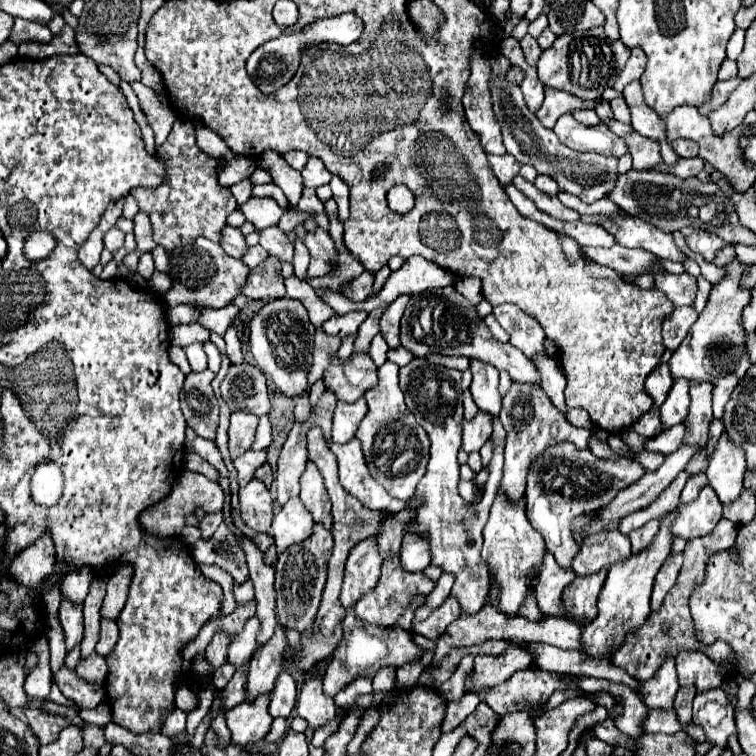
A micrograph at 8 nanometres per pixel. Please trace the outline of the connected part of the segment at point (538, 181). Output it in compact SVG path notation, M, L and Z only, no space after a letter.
M539 174L537 178L535 178L535 186L541 190L541 192L545 192L545 194L557 194L557 190L559 190L559 186L557 186L557 182L553 182L553 178L551 176L547 176L547 174Z

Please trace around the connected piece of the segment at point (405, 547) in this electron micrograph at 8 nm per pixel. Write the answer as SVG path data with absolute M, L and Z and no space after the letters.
M407 534L401 544L401 564L405 570L417 572L431 564L429 534Z

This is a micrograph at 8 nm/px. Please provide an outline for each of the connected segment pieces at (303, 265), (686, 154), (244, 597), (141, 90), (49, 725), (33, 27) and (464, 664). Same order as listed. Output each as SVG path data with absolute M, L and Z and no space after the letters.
M297 236L295 238L295 242L293 242L293 246L295 246L295 256L293 256L293 268L295 268L295 276L297 278L301 278L301 280L307 280L307 276L305 276L305 272L307 272L307 266L309 266L309 250L305 248L305 244L303 244L303 240Z
M677 138L673 140L673 150L681 156L681 158L695 158L699 154L699 146L693 140L685 140L685 138Z
M247 580L243 584L235 584L233 586L233 594L235 594L235 600L237 604L245 604L249 600L253 600L253 584Z
M135 81L130 85L139 99L141 108L147 114L147 120L151 124L153 132L155 132L157 146L161 146L173 128L173 122L175 122L173 110L163 103L161 96L158 97L153 89L144 86L140 81Z
M25 708L25 716L33 734L41 744L51 744L64 728L70 726L65 718L49 714L45 708Z
M17 18L15 20L15 26L13 26L13 32L9 36L11 42L15 44L21 44L25 40L37 40L37 42L49 42L53 38L51 30L39 22L29 22L29 20L21 20Z
M463 656L457 670L453 672L453 676L439 688L441 696L447 698L447 700L457 700L465 694L465 688L463 688L463 682L467 678L467 668L473 668L473 658L471 656Z

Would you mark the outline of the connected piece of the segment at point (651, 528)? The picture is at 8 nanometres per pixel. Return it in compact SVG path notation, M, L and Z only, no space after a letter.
M651 520L649 524L633 530L633 532L629 534L631 544L633 544L633 552L639 552L639 550L645 548L649 542L653 542L653 536L657 534L657 530L659 530L659 522L657 522L657 520Z

